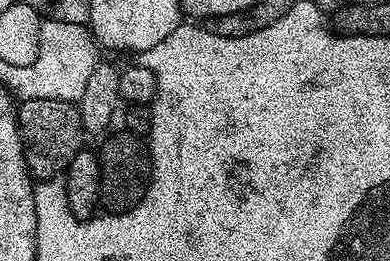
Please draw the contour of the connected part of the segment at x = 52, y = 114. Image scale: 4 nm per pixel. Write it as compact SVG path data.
M55 98L20 101L17 104L17 125L21 131L29 175L34 181L40 182L60 177L71 162L71 158L75 158L75 154L82 151L81 110L74 101Z

